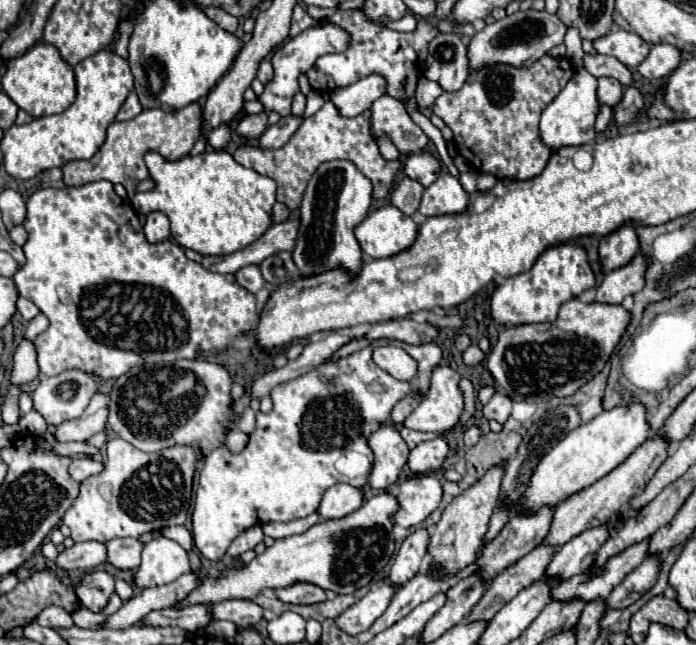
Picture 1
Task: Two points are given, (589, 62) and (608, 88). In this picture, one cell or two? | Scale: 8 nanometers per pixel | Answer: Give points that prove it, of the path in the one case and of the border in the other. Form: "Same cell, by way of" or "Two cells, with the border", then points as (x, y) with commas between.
Two cells, with the border (597, 79), (601, 79), (602, 77), (614, 78), (615, 80), (619, 81), (619, 84), (622, 85), (624, 89)

